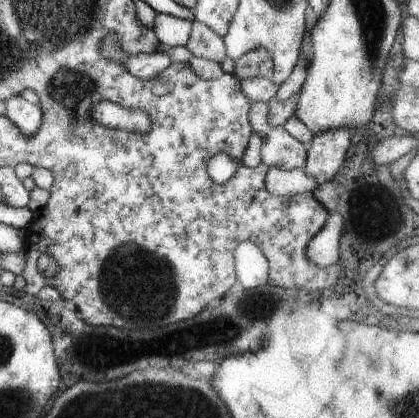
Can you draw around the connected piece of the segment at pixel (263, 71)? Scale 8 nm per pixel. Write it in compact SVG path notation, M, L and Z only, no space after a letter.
M261 46L254 48L245 55L238 57L233 63L233 75L239 81L243 78L262 78L272 79L273 62L270 53Z

